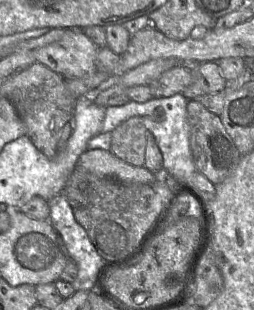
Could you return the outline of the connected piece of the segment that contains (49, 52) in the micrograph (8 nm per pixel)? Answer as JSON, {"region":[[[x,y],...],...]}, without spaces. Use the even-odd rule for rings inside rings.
{"region":[[[66,29],[61,39],[35,51],[35,60],[64,79],[81,78],[95,70],[99,47],[83,33],[83,29]]]}

